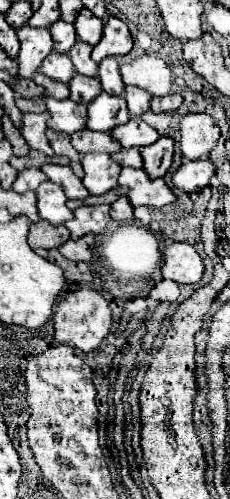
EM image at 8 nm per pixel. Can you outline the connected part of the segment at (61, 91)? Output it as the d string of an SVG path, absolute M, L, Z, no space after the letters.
M37 73L37 75L33 77L33 81L35 81L37 85L41 85L41 87L47 91L47 95L51 95L51 97L55 97L55 99L67 99L67 97L69 97L69 87L67 87L67 85L59 83L59 81L55 81L55 79L49 79L49 77L43 75L43 73Z

